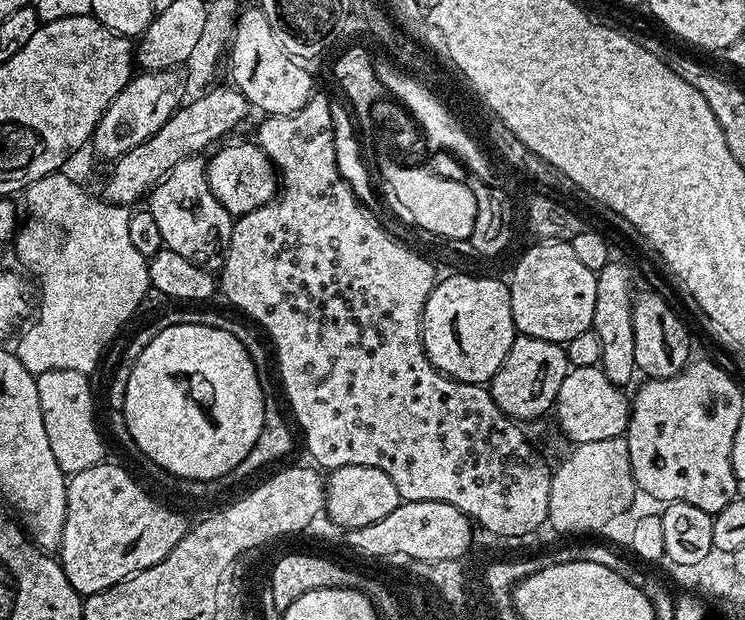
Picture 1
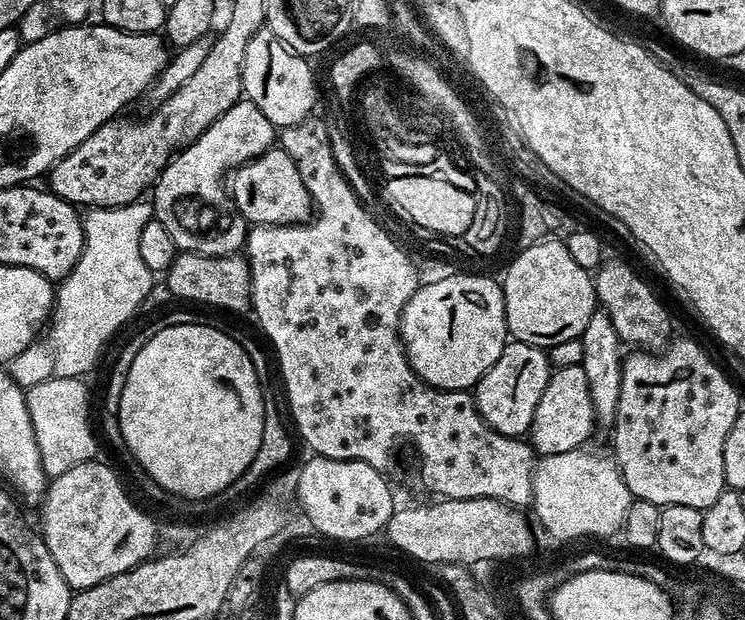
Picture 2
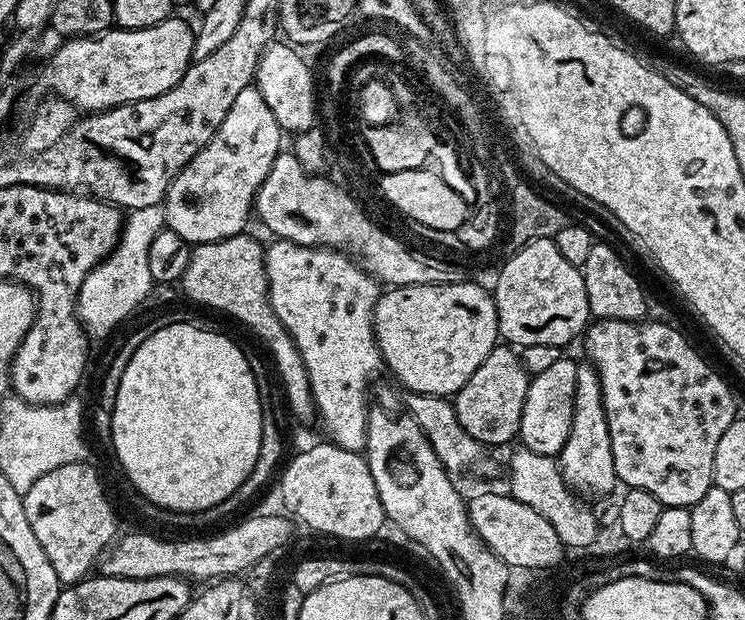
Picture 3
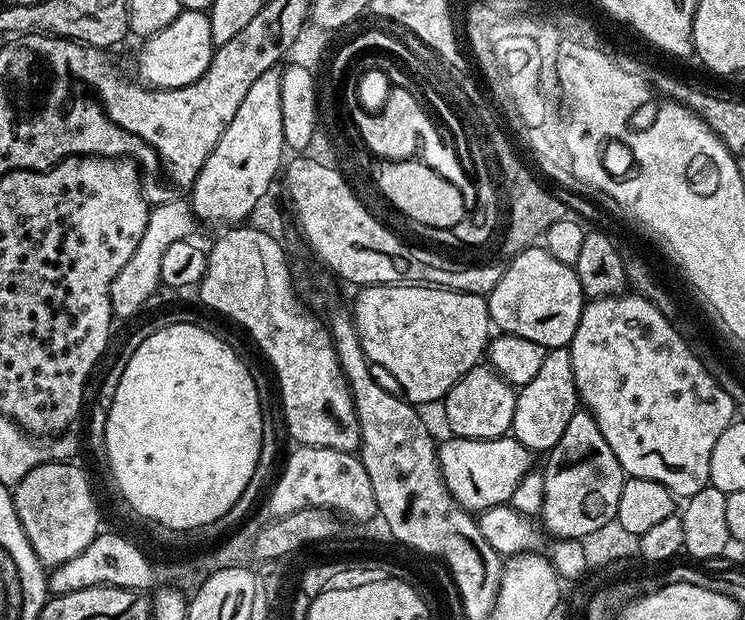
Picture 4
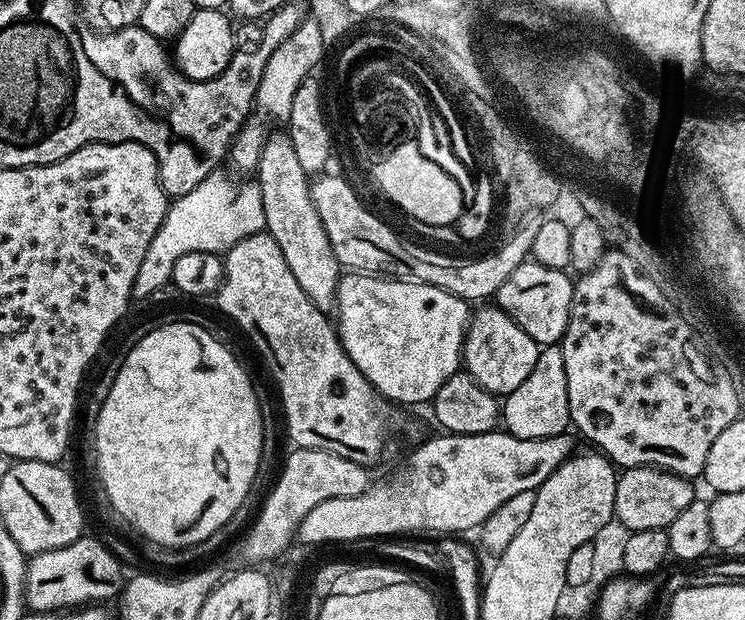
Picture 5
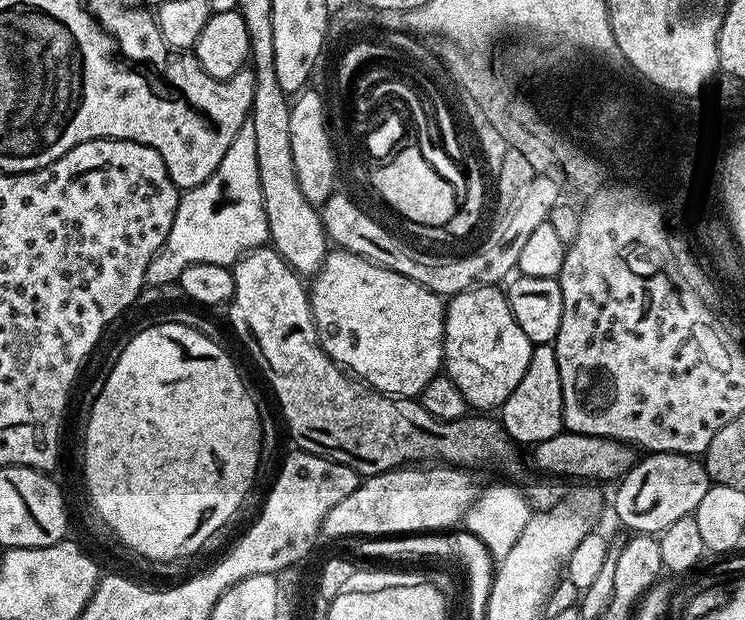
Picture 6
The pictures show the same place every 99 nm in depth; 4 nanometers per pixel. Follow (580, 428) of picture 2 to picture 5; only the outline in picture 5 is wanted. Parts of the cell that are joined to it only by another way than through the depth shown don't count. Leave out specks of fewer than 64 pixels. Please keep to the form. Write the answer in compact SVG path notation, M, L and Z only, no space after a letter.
M559 343L541 347L538 362L534 362L534 370L530 370L530 374L526 374L522 386L518 386L518 390L514 390L509 396L503 397L502 424L510 435L518 438L550 438L569 427L566 361L562 359L562 350Z

